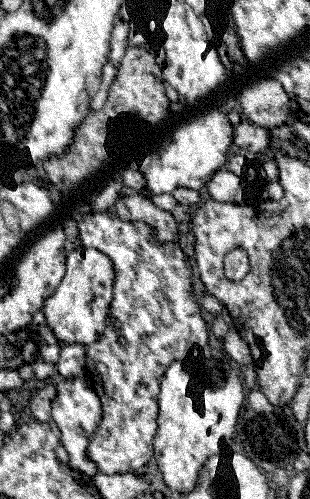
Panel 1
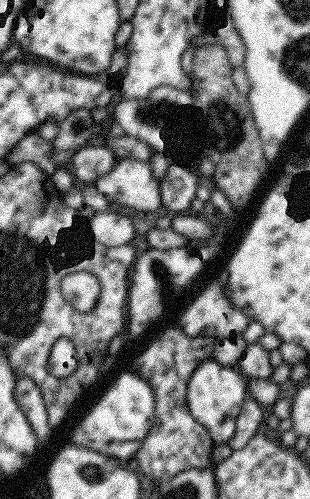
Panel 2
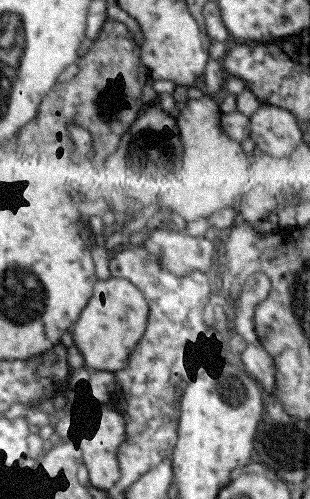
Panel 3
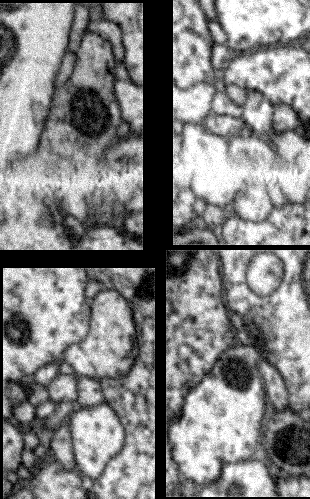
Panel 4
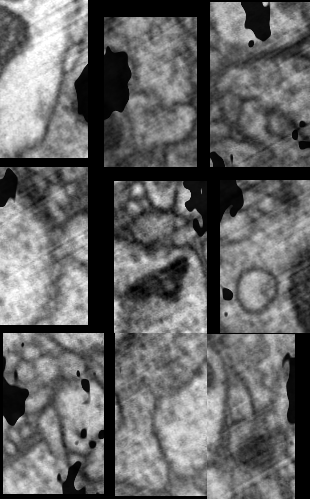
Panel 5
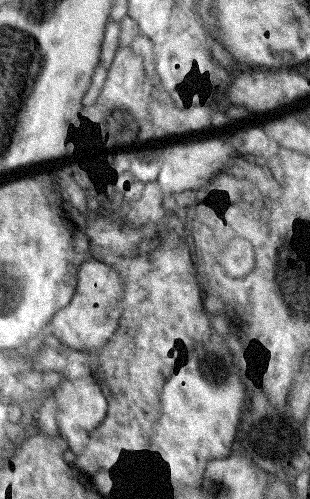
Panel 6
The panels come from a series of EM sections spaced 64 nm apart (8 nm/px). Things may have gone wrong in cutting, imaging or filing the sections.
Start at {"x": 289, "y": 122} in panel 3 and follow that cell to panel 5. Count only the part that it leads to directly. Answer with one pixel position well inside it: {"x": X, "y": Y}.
{"x": 278, "y": 124}

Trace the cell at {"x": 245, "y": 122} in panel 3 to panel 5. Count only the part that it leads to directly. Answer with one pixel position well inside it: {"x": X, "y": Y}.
{"x": 214, "y": 134}

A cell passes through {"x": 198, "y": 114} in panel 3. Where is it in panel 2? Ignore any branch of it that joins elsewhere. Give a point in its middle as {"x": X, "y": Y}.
{"x": 132, "y": 185}

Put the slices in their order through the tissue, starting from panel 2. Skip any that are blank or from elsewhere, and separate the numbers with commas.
2, 5, 4, 6, 1, 3

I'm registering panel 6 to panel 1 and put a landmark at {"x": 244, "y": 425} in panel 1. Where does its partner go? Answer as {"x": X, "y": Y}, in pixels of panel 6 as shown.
{"x": 248, "y": 427}

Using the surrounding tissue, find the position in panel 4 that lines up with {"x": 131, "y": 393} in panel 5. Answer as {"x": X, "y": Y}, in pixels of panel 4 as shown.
{"x": 132, "y": 413}

